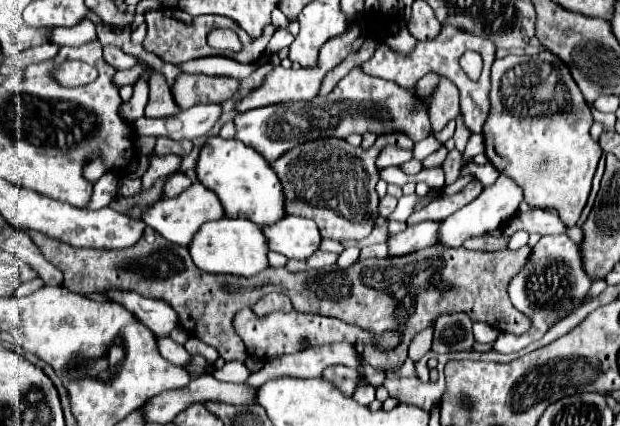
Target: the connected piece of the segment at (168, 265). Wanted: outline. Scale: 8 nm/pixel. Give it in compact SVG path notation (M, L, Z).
M146 228L142 238L122 250L98 250L76 248L64 242L54 242L46 234L28 232L42 256L52 262L64 276L64 286L72 292L94 294L108 290L132 290L146 298L158 298L168 302L176 314L178 324L202 342L214 346L224 360L246 362L246 348L242 338L232 330L232 318L238 310L254 306L262 296L280 292L292 300L294 310L334 316L352 326L380 334L396 330L402 334L400 344L394 348L394 358L384 360L384 350L376 346L364 346L364 360L384 372L398 368L408 356L408 344L416 332L430 326L440 314L466 312L472 322L488 322L500 332L522 334L530 328L530 320L522 316L506 294L506 286L514 274L524 266L530 248L500 250L500 252L472 252L466 248L448 248L434 244L414 254L366 258L348 268L326 266L302 272L290 272L286 268L268 266L254 278L238 278L230 274L208 274L194 266L188 248L166 242L154 228Z

